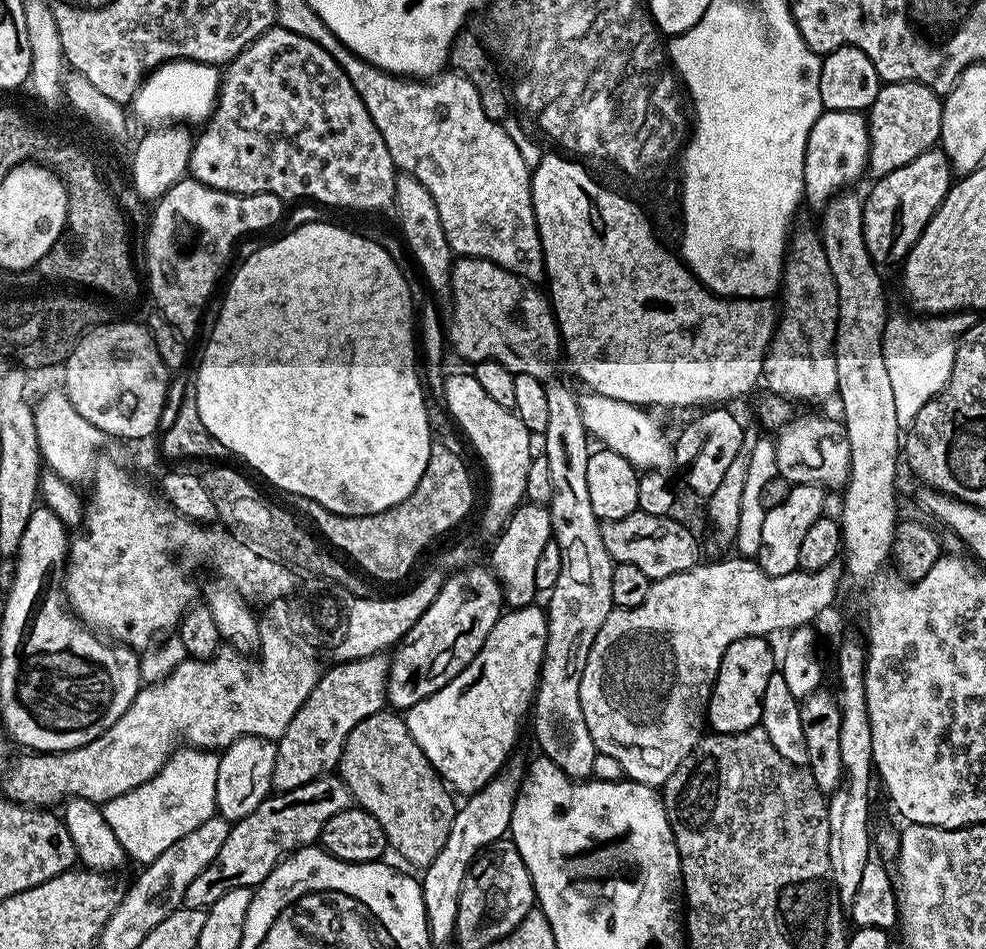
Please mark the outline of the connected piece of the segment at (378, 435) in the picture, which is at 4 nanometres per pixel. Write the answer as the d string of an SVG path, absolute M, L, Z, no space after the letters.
M304 224L301 228L296 228L293 232L285 234L281 240L276 240L273 244L268 244L265 248L257 250L253 256L248 256L244 260L244 265L232 276L232 285L228 288L228 293L224 296L224 305L220 308L220 317L216 320L216 325L212 328L212 333L208 336L208 345L204 348L204 357L200 360L200 369L196 372L194 383L198 390L198 414L202 418L202 426L210 430L210 434L224 448L225 453L237 456L240 460L245 460L256 472L261 472L270 483L276 488L281 488L284 492L289 492L292 496L301 496L304 500L312 500L313 505L321 504L326 506L334 514L343 516L369 516L378 514L382 510L390 510L398 506L409 494L411 494L422 474L426 470L426 462L430 462L430 450L434 443L432 437L432 424L428 421L428 404L424 401L424 388L420 385L420 372L416 369L416 352L418 356L418 344L414 339L414 304L412 308L412 292L408 289L408 280L404 277L405 269L394 262L394 258L379 239L367 240L364 236L359 236L356 232L347 232L344 228L339 228L336 224Z

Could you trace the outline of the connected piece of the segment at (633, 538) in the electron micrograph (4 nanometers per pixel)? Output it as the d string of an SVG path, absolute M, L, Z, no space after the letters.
M637 510L626 514L626 518L606 520L600 525L602 542L613 562L638 566L650 581L691 572L702 556L701 541L696 541L695 534L686 525L672 519L671 515L659 516Z

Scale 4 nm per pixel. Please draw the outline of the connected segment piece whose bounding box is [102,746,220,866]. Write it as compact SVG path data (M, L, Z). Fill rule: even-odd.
M181 746L154 778L102 805L106 822L110 830L114 830L114 838L122 842L122 850L129 861L137 860L140 866L147 866L162 850L174 846L178 838L186 838L190 830L198 830L202 822L217 815L219 761L215 751Z

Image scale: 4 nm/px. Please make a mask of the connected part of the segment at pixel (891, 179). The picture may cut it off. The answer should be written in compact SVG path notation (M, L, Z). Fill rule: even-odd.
M939 147L918 154L914 162L906 162L898 170L879 177L869 190L864 202L864 237L866 250L870 250L877 265L899 265L924 232L930 218L940 208L948 189L954 183L952 164Z

